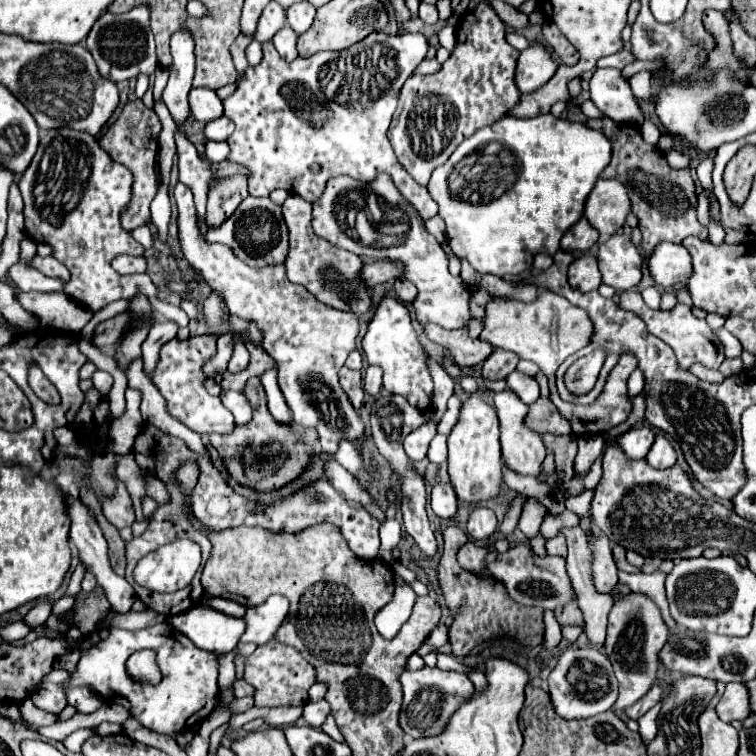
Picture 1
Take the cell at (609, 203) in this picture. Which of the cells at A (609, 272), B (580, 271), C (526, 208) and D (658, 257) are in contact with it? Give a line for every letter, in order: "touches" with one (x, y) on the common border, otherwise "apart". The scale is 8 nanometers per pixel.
A: touches (612, 234)
B: apart
C: touches (588, 194)
D: apart

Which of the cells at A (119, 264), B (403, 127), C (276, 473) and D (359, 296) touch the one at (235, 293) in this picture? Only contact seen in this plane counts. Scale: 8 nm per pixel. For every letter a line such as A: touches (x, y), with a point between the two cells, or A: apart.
A: apart
B: apart
C: touches (314, 433)
D: touches (315, 296)

